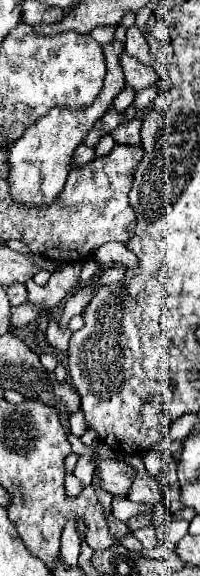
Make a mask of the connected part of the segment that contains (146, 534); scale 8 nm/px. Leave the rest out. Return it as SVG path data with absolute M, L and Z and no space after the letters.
M147 526L147 528L141 528L141 530L135 530L135 532L133 532L133 536L143 544L143 548L145 548L145 550L155 548L157 544L161 544L161 542L157 540L157 536L155 536L153 526Z

